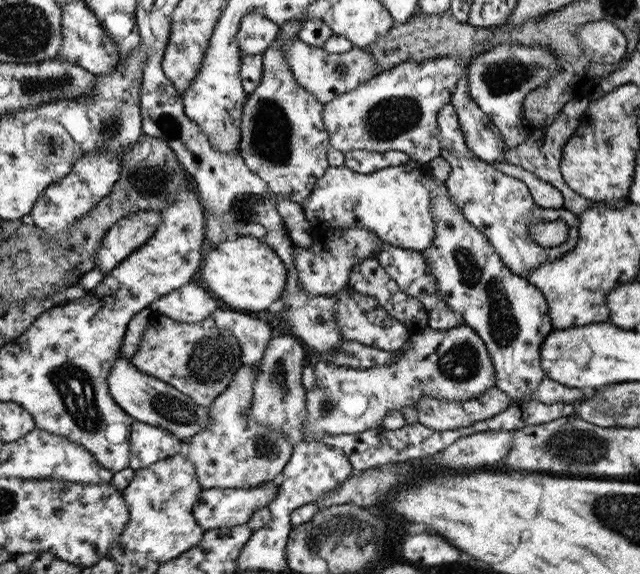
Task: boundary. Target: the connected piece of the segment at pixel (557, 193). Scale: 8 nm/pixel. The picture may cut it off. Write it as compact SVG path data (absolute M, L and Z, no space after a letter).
M507 161L498 163L490 163L498 171L503 171L506 175L511 175L520 181L523 181L531 191L531 196L536 205L548 209L558 209L563 207L563 192L556 186L541 180L531 171L524 169L516 164L510 164Z

